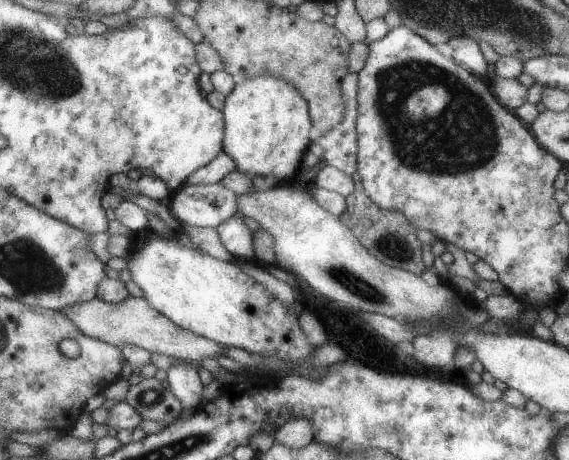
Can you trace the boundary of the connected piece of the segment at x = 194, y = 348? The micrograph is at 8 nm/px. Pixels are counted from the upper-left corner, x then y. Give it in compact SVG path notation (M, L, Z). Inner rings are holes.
M127 296L123 301L112 304L95 297L83 303L62 307L61 312L83 334L90 338L121 346L131 344L155 354L161 354L185 362L200 362L206 357L221 356L222 345L204 337L195 335L172 321L169 321L162 313L153 309L145 298Z

